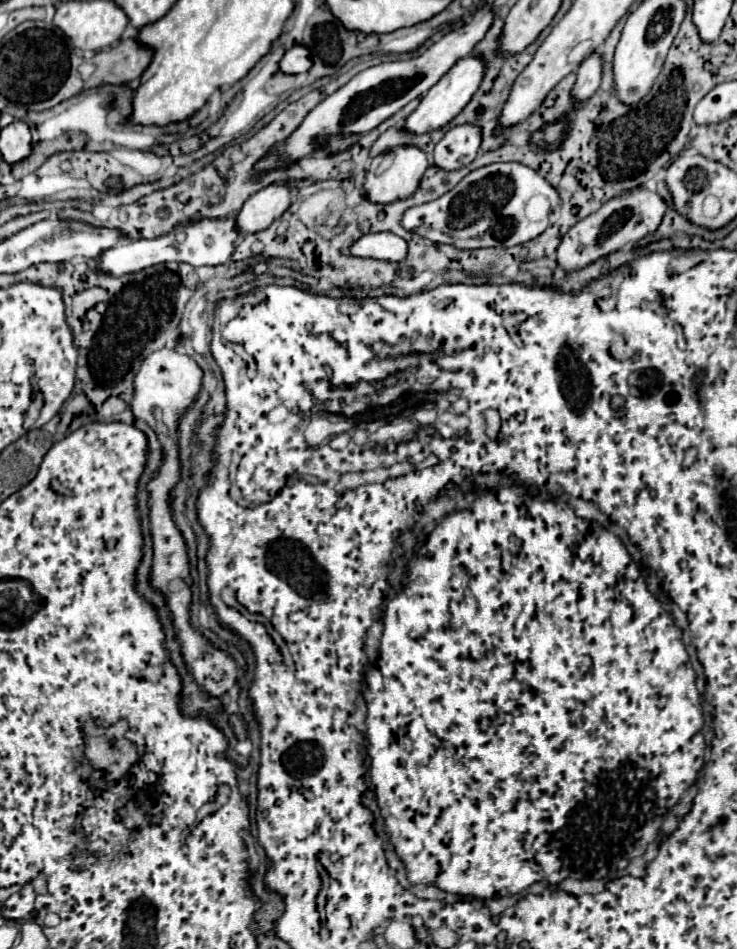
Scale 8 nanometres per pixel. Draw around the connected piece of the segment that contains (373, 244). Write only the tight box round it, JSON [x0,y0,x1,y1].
[349,232,407,262]

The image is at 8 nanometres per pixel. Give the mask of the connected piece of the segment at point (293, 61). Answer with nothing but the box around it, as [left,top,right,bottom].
[279,46,311,74]

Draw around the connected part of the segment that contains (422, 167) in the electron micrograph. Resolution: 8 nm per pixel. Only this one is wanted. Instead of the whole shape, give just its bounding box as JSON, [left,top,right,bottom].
[363,146,429,204]

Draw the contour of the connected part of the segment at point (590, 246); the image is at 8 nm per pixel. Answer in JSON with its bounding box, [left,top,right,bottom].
[557,186,667,272]

